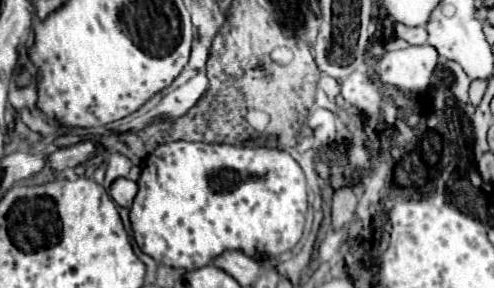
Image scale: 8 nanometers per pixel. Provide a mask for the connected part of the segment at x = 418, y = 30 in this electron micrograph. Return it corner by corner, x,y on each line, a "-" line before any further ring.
396,25
394,27
396,31
396,37
408,41
410,45
424,45
426,43
426,29
424,27
406,27
406,25

